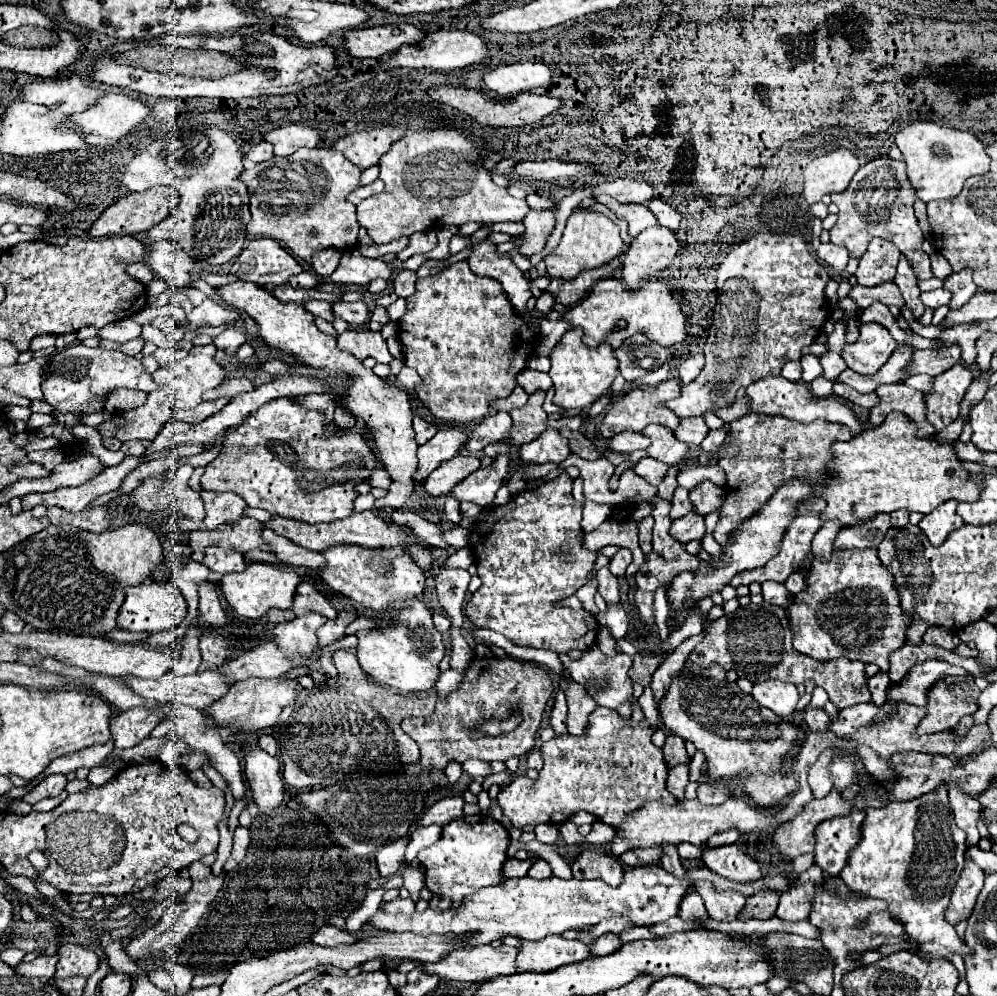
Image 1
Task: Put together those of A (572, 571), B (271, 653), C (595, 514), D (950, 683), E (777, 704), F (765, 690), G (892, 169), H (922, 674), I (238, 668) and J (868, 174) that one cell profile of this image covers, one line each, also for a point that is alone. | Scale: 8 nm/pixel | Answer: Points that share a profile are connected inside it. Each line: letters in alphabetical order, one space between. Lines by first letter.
A
B I
C
D
E F
G J
H

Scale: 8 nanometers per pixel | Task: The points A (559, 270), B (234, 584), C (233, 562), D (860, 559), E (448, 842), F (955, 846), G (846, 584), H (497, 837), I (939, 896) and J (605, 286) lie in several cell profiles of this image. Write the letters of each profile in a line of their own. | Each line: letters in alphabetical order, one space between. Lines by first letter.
A
B
C
D G
E H
F I
J

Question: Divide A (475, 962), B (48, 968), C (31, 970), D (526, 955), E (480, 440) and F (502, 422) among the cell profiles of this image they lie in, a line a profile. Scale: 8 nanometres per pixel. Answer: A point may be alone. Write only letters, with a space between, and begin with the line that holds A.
A
B C
D
E F

